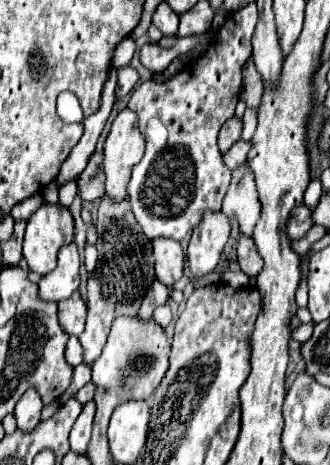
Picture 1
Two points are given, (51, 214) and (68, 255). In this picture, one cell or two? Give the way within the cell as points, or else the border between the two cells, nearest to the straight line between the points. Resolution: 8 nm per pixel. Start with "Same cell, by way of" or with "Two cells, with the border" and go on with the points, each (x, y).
Two cells, with the border (42, 277), (45, 276), (45, 274), (52, 272), (57, 267), (59, 250), (63, 246), (66, 246), (67, 244), (74, 242)

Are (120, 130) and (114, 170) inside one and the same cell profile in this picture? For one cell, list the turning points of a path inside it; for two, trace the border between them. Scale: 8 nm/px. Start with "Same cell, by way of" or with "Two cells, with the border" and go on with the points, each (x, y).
Same cell, by way of (118, 149)

